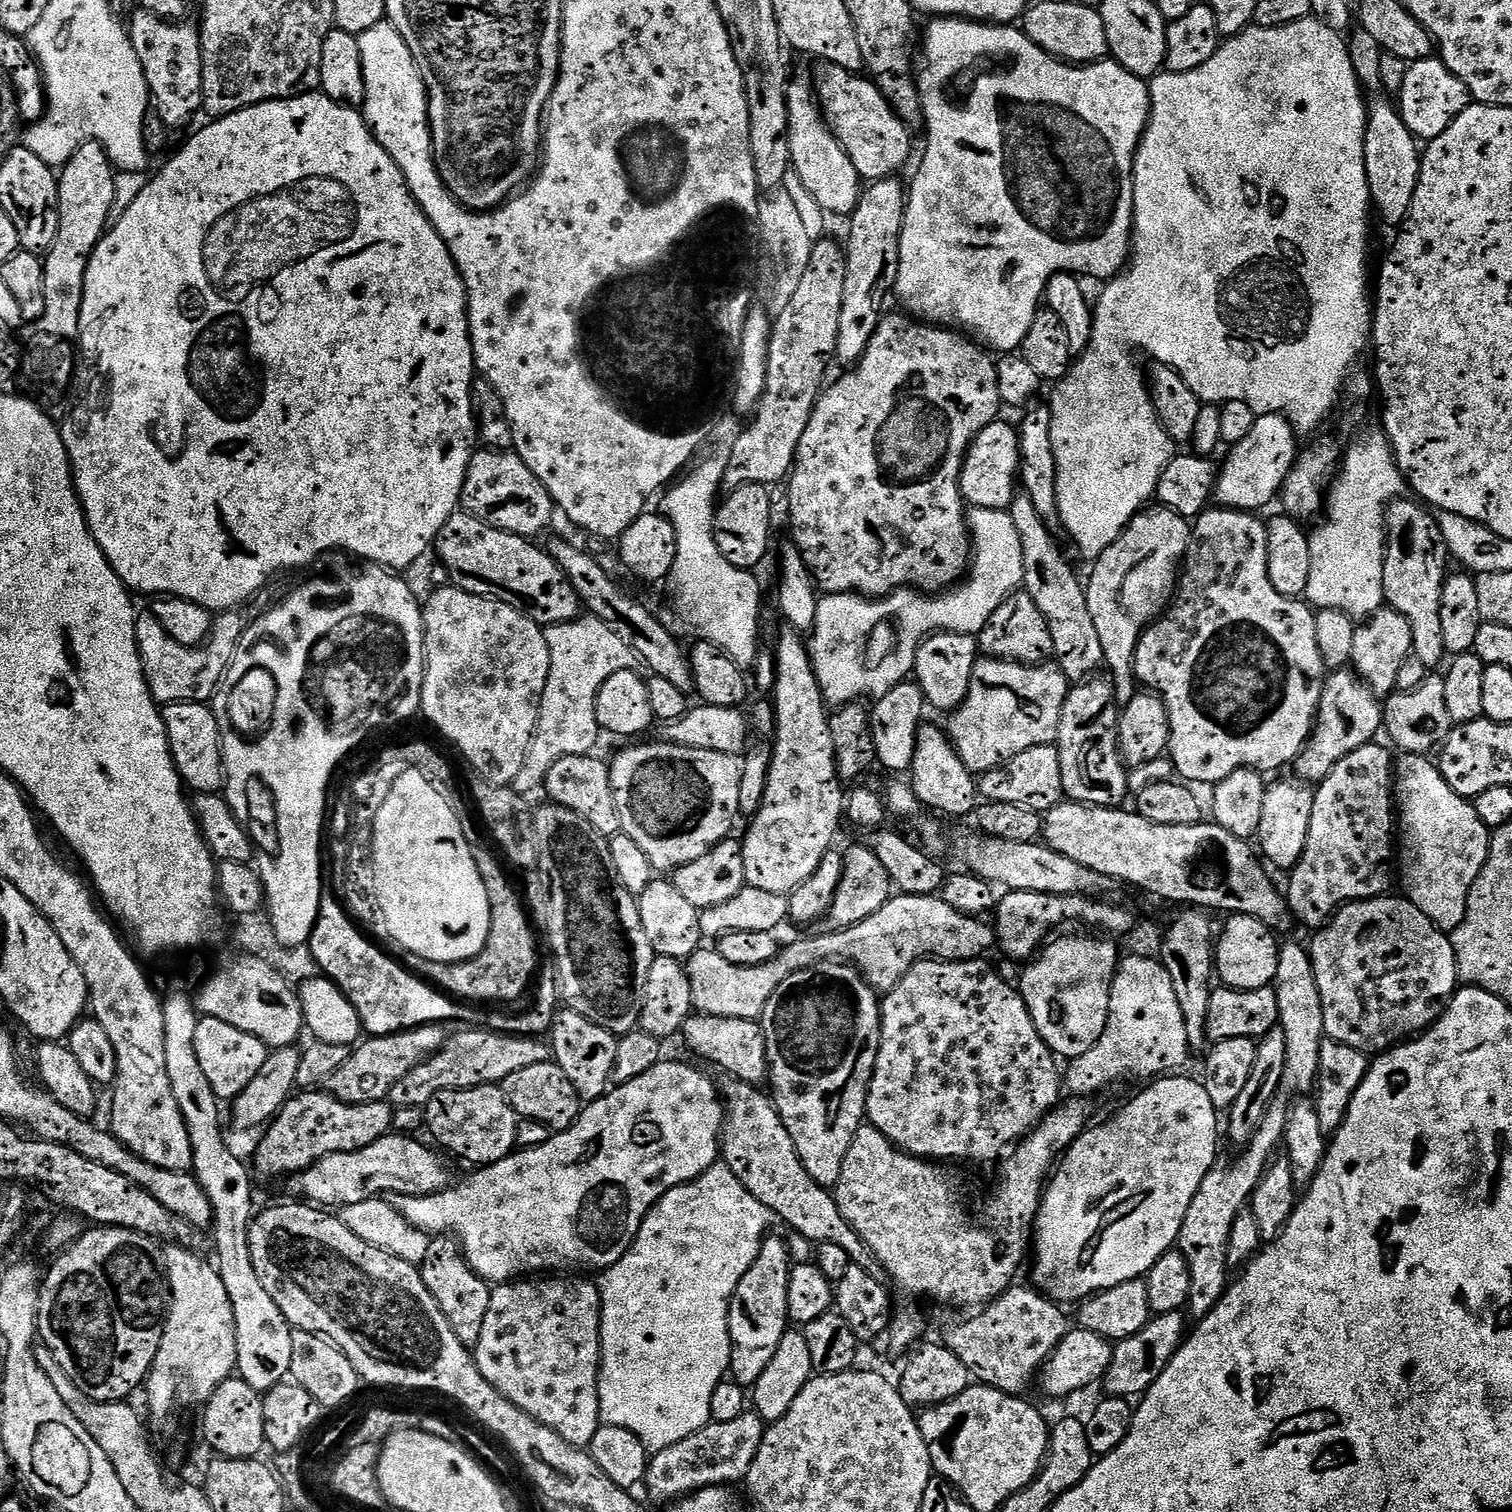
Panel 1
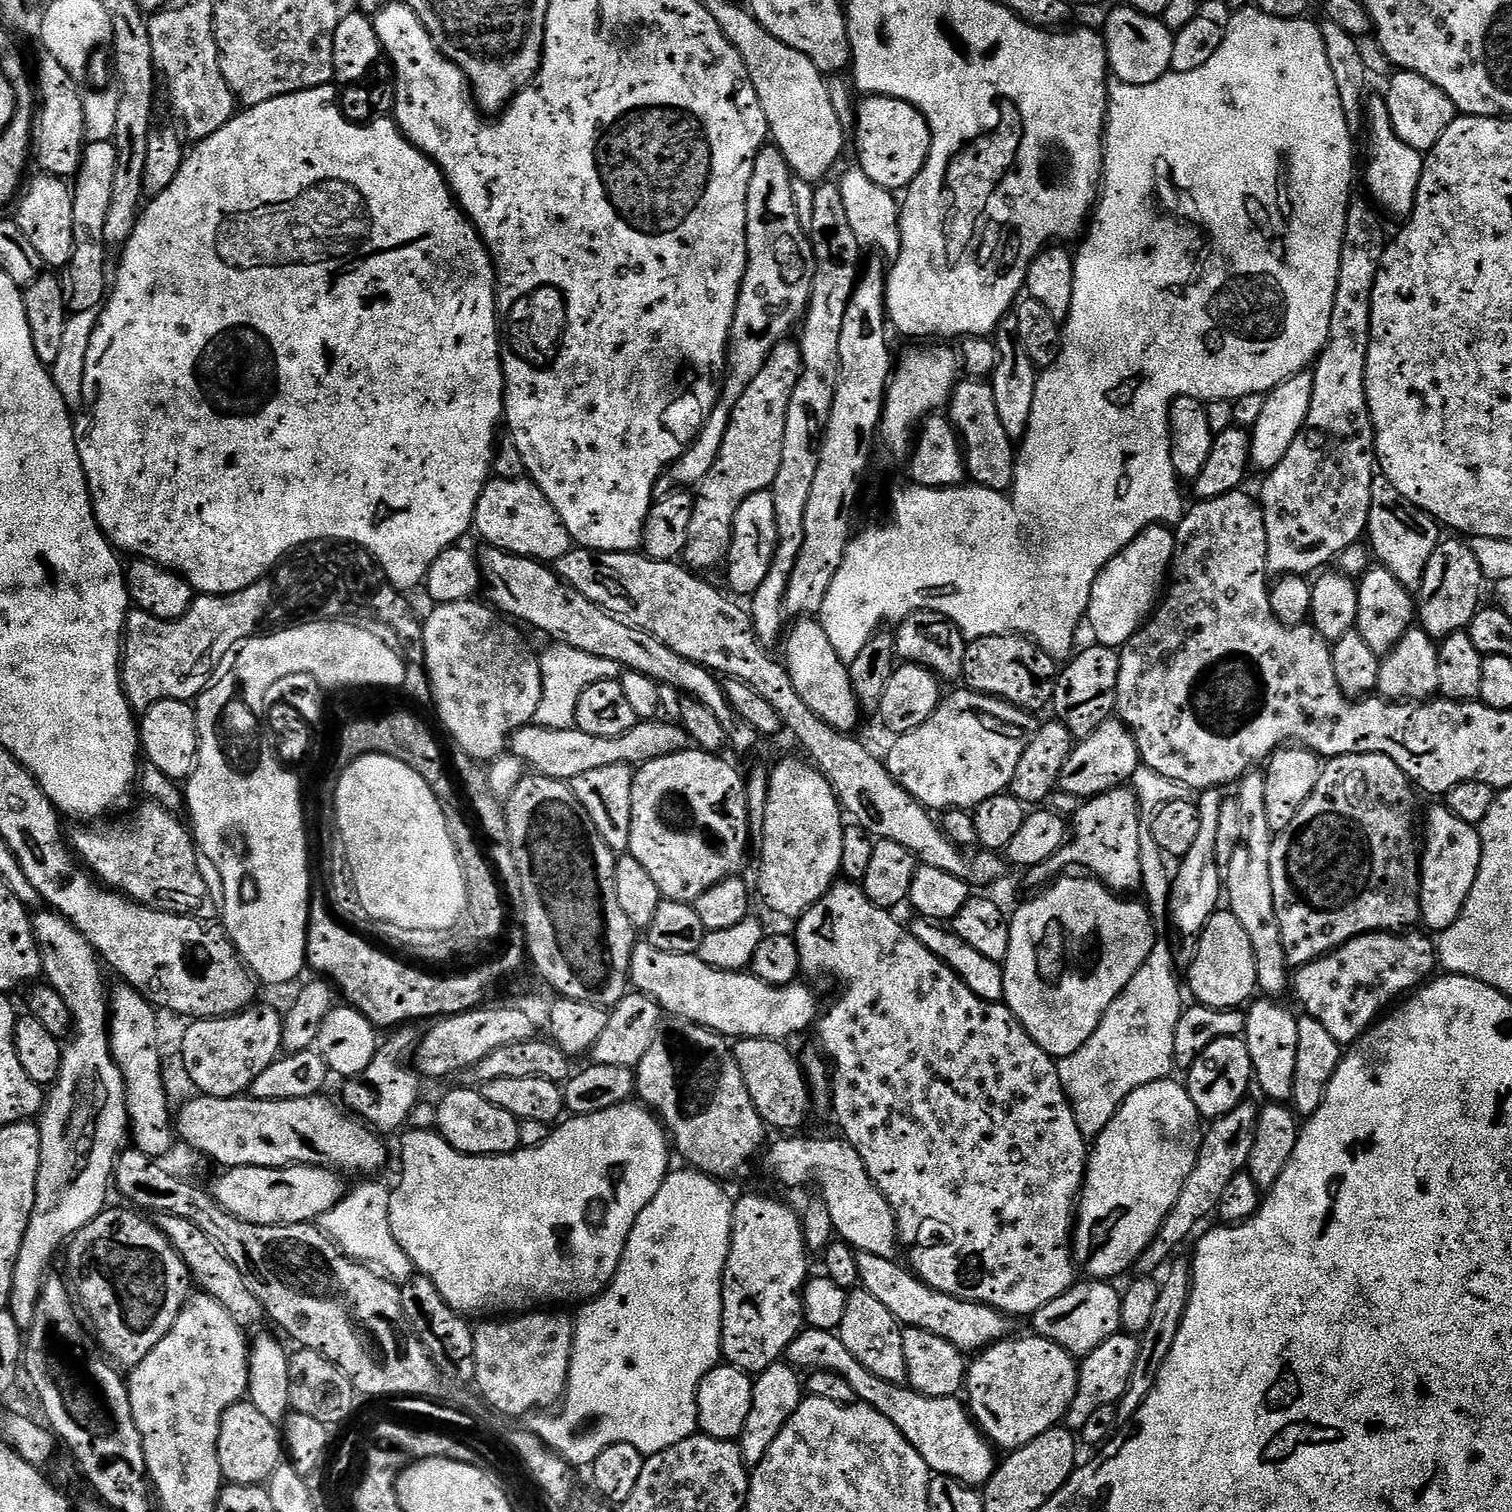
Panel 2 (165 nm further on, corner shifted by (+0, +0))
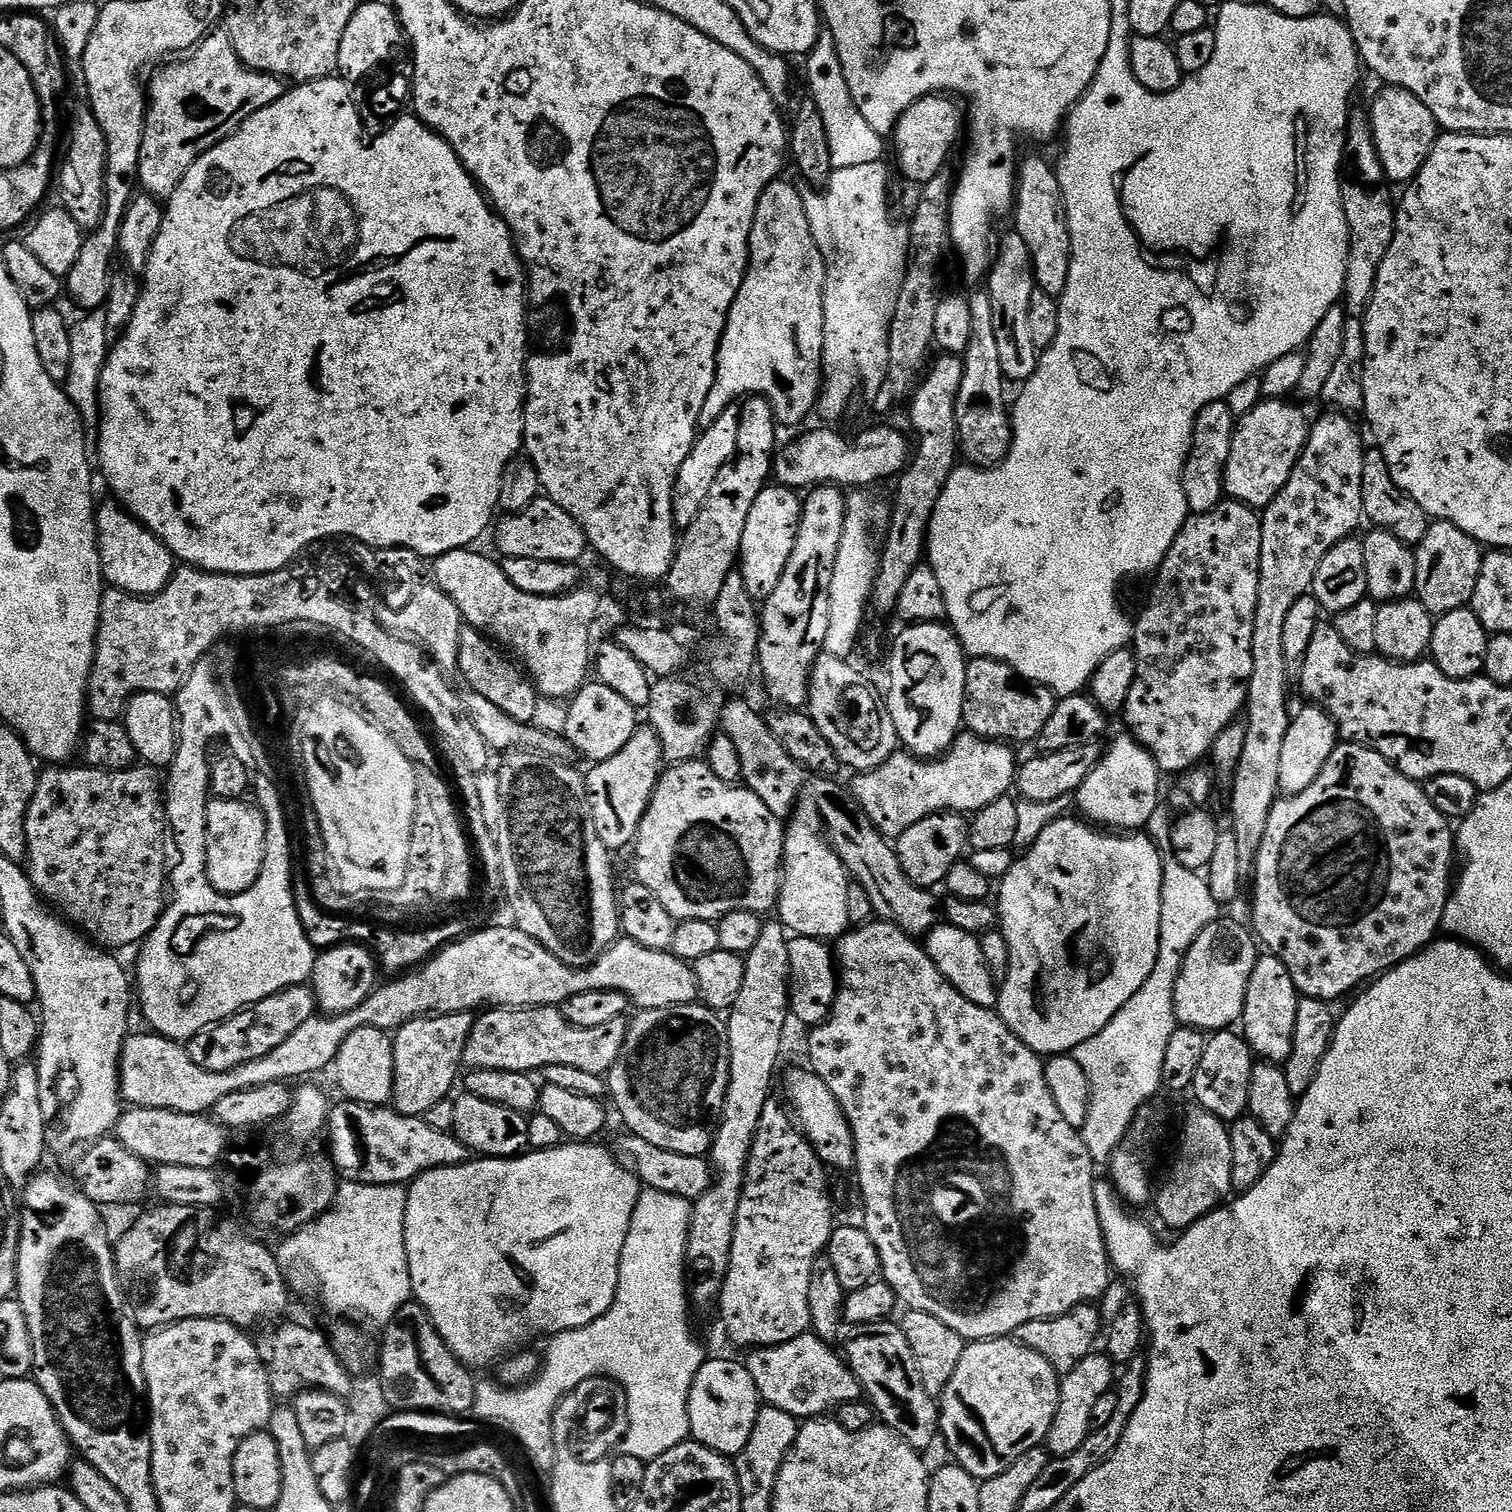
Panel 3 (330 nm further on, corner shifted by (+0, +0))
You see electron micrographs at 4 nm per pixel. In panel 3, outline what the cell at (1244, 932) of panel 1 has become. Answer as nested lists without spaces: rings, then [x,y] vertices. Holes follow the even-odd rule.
[[[1221,918],[1215,920],[1206,930],[1198,934],[1194,946],[1184,959],[1182,970],[1178,974],[1178,982],[1174,986],[1174,1010],[1176,1019],[1185,1028],[1199,1028],[1205,1033],[1212,1034],[1217,1030],[1228,1030],[1232,1024],[1244,1015],[1246,1002],[1246,986],[1250,986],[1250,974],[1254,974],[1254,966],[1258,959],[1257,941],[1247,927],[1243,928],[1236,920]]]

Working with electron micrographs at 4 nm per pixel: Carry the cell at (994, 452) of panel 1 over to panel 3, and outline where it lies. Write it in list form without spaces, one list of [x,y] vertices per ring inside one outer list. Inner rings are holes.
[[[820,426],[824,428],[816,428],[813,432],[808,432],[805,434],[804,437],[801,438],[797,444],[788,444],[779,449],[775,453],[774,456],[774,480],[777,485],[783,486],[785,488],[790,488],[793,490],[801,490],[800,488],[804,488],[803,490],[811,490],[817,486],[839,486],[841,489],[844,490],[857,490],[857,489],[867,489],[869,486],[868,484],[876,484],[879,480],[888,480],[891,481],[893,478],[899,477],[900,473],[904,471],[905,468],[908,466],[908,462],[910,459],[910,440],[903,436],[902,433],[899,432],[896,428],[868,428],[865,430],[864,433],[861,434],[857,440],[847,440],[844,436],[839,436],[836,432],[831,432],[831,427],[828,426]]]

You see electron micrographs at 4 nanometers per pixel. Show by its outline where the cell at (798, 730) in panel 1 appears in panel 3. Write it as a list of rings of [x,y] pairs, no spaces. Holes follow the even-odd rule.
[[[812,798],[801,799],[792,809],[792,815],[787,817],[784,830],[784,863],[780,877],[778,920],[789,933],[835,942],[850,928],[846,914],[850,877],[824,835],[824,819],[820,817],[819,803]]]

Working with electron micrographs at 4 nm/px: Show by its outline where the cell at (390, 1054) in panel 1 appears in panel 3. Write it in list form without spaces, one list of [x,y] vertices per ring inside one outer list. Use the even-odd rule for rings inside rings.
[[[551,1004],[537,1008],[492,1006],[481,1011],[472,1021],[470,1038],[466,1038],[463,1067],[536,1074],[550,1066],[575,1066],[589,1074],[607,1077],[622,1054],[628,1025],[629,1021],[619,1016],[602,1026],[583,1028],[571,1024],[563,1011]]]

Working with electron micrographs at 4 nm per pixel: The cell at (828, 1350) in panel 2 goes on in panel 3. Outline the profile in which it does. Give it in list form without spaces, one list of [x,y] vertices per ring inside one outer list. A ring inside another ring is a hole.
[[[805,1334],[778,1346],[751,1349],[746,1367],[761,1401],[769,1408],[786,1410],[786,1414],[797,1418],[820,1418],[842,1404],[857,1403],[862,1396],[858,1378],[848,1367],[847,1359],[832,1347],[827,1340]]]

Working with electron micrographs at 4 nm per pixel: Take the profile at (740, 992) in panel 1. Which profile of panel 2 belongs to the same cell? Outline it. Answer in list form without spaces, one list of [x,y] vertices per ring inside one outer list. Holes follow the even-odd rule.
[[[647,942],[637,943],[632,955],[632,974],[630,984],[637,992],[645,992],[657,1000],[665,1013],[681,1020],[689,1020],[695,1024],[706,1026],[720,1033],[725,1038],[766,1038],[767,1040],[791,1041],[791,1036],[804,1032],[815,1025],[818,1020],[816,1012],[816,996],[801,982],[791,984],[767,984],[753,976],[751,971],[727,972],[714,966],[706,966],[699,955],[670,954],[663,952]]]

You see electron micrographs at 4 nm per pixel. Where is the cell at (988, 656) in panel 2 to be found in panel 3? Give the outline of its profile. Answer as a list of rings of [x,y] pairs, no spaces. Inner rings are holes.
[[[972,658],[968,660],[966,670],[963,727],[984,740],[1011,742],[1013,745],[1024,744],[1027,740],[1029,743],[1035,741],[1050,714],[1054,714],[1057,699],[1055,692],[1026,679],[1006,662]]]

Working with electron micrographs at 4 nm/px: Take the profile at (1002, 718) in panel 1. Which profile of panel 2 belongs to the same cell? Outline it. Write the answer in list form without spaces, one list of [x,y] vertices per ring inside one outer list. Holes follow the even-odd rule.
[[[960,686],[957,692],[943,697],[940,705],[918,726],[895,737],[892,749],[886,755],[890,774],[918,803],[929,810],[974,810],[986,798],[1007,793],[1012,786],[1014,770],[1022,762],[1026,746],[1036,736],[1041,721],[1026,708],[1019,708],[1008,700],[975,692],[967,686]]]

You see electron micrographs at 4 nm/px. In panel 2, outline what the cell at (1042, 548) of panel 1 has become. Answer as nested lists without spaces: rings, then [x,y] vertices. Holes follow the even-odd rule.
[[[968,378],[957,387],[950,401],[950,419],[962,439],[962,446],[966,451],[966,468],[977,485],[982,488],[1008,490],[1016,481],[1016,461],[1018,459],[1017,445],[1006,434],[1006,426],[1002,426],[1002,417],[998,414],[998,402],[994,400],[994,390],[991,383],[980,378]]]

